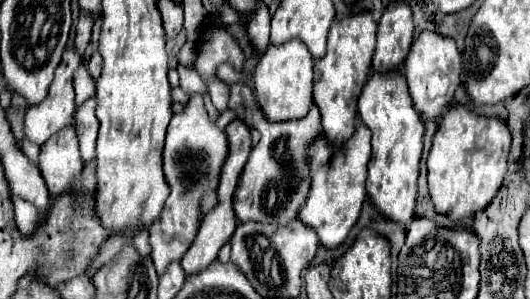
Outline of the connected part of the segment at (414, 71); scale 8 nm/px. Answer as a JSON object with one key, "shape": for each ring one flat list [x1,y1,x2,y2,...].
{"shape":[[423,31,417,39,413,39,411,49,405,57,405,79,409,85,409,95,415,103,415,109,421,111,425,117,441,117,443,107,453,103,453,93,461,83,461,55,457,45,451,37,443,37,435,31]]}

